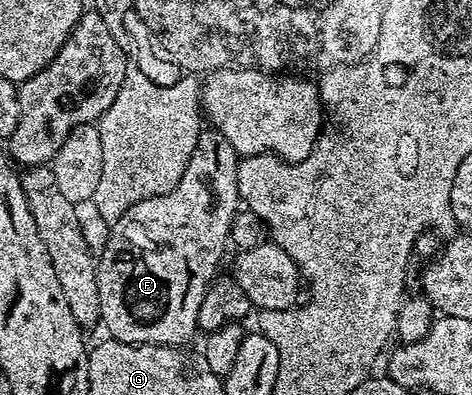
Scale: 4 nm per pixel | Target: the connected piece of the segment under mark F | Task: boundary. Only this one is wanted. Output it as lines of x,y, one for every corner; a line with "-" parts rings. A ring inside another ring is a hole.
213,127
197,134
194,150
186,164
184,175
172,191
152,199
140,199
120,219
109,226
110,238
96,261
99,283
101,324
111,338
129,345
187,344
193,333
199,332
197,315
204,301
210,281
219,272
222,252
228,248
230,228
235,213
240,209
238,195
238,163
240,154

